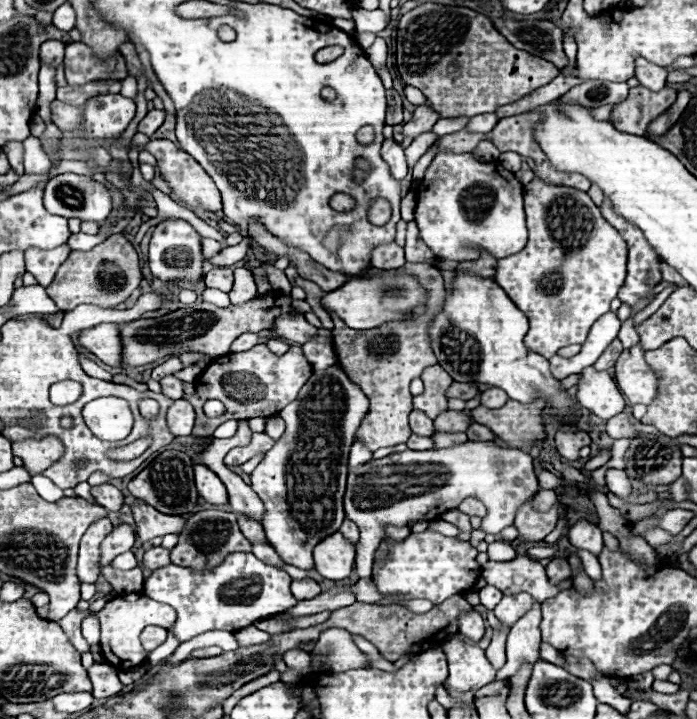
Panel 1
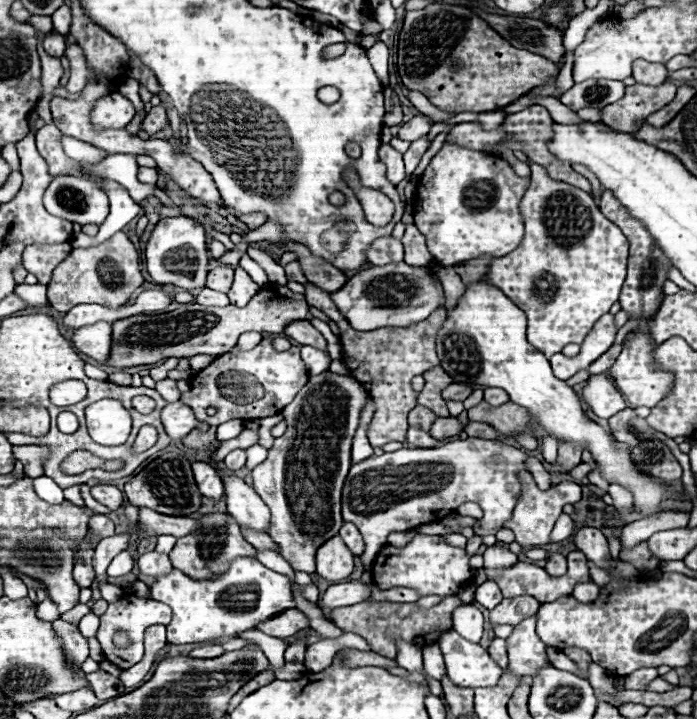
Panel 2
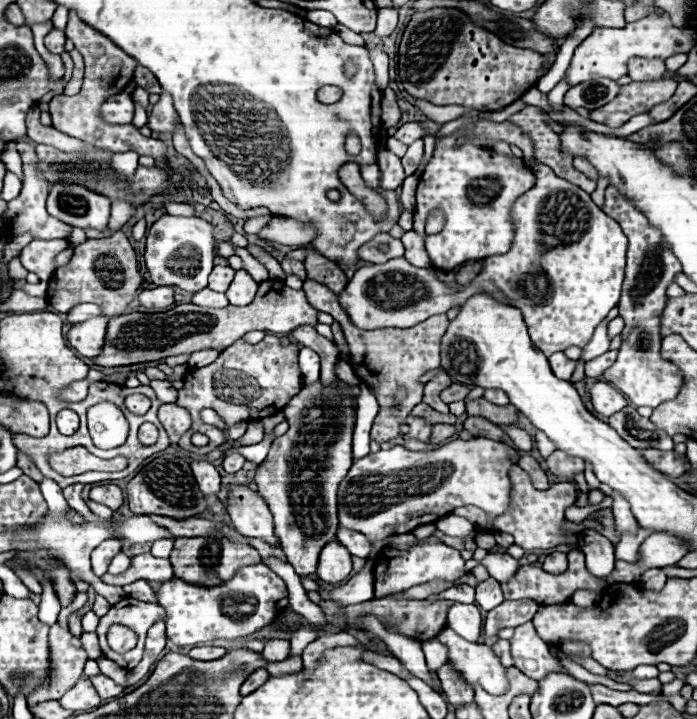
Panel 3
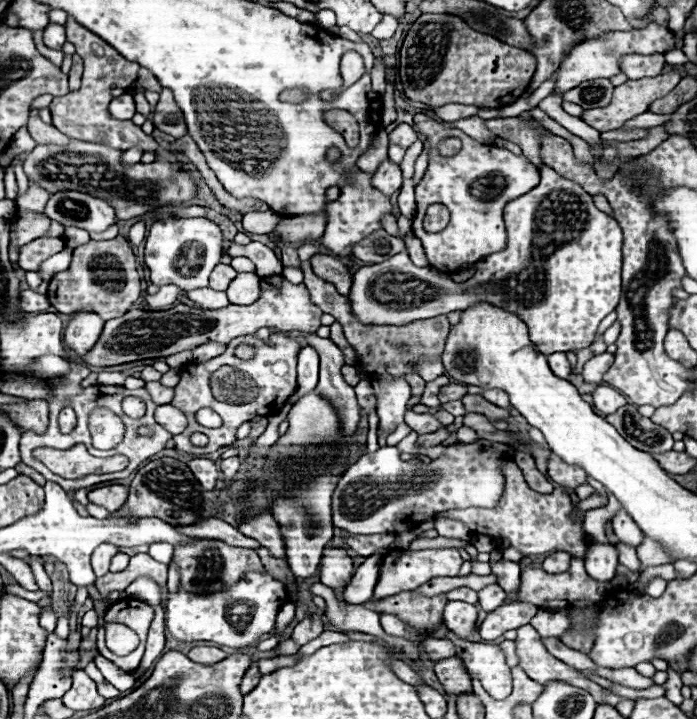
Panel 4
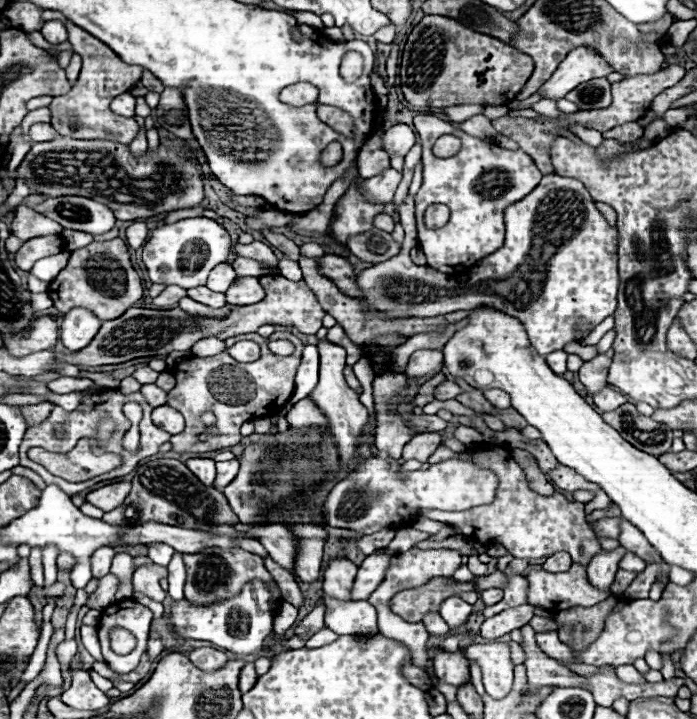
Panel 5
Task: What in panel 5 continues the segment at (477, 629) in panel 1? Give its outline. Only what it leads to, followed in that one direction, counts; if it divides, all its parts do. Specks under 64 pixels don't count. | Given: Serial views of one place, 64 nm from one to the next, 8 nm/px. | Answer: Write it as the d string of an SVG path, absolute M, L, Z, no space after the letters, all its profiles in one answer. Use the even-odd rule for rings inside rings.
M450 596L442 602L440 614L448 622L448 626L462 626L462 624L468 622L468 618L472 614L472 604L464 602L458 596Z

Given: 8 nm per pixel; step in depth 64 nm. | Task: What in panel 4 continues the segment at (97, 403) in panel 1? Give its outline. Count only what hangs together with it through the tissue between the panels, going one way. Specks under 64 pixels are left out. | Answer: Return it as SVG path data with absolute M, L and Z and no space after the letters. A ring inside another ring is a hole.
M98 408L90 414L90 432L92 432L94 448L110 450L122 440L124 424L114 412Z

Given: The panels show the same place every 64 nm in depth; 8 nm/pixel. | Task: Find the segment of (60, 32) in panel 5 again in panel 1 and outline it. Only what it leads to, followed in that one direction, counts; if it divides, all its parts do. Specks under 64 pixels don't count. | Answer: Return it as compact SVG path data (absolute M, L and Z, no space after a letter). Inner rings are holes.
M60 40L44 42L40 48L40 62L44 62L44 64L50 62L54 66L60 66L64 60L64 48L66 48L66 44Z

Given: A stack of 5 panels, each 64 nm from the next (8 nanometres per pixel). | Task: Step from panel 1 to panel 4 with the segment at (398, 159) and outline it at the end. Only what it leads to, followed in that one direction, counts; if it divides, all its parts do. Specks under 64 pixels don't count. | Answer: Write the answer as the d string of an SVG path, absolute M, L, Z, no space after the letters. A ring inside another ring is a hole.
M386 160L384 164L380 164L378 172L372 176L372 186L376 190L380 190L382 194L392 196L402 186L402 172L400 172L400 168L394 162Z

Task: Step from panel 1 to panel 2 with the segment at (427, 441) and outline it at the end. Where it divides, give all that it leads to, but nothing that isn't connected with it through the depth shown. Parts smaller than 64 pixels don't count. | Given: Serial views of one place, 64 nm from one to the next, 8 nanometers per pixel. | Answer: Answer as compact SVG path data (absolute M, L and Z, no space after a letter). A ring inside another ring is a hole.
M414 426L408 428L406 442L408 442L408 446L422 446L422 448L428 448L428 446L432 448L432 446L438 444L428 432L424 432L422 428L414 428Z

